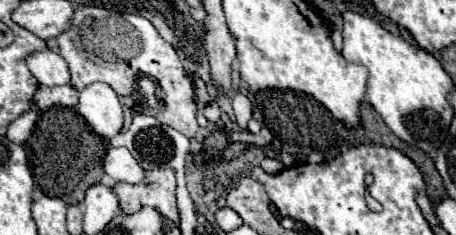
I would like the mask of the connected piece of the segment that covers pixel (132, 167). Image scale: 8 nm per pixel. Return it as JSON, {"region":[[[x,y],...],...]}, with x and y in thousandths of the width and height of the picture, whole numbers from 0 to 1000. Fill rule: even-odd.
{"region":[[[243,626],[230,660],[226,711],[230,711],[230,736],[252,770],[300,787],[318,762],[318,719],[274,626]]]}

